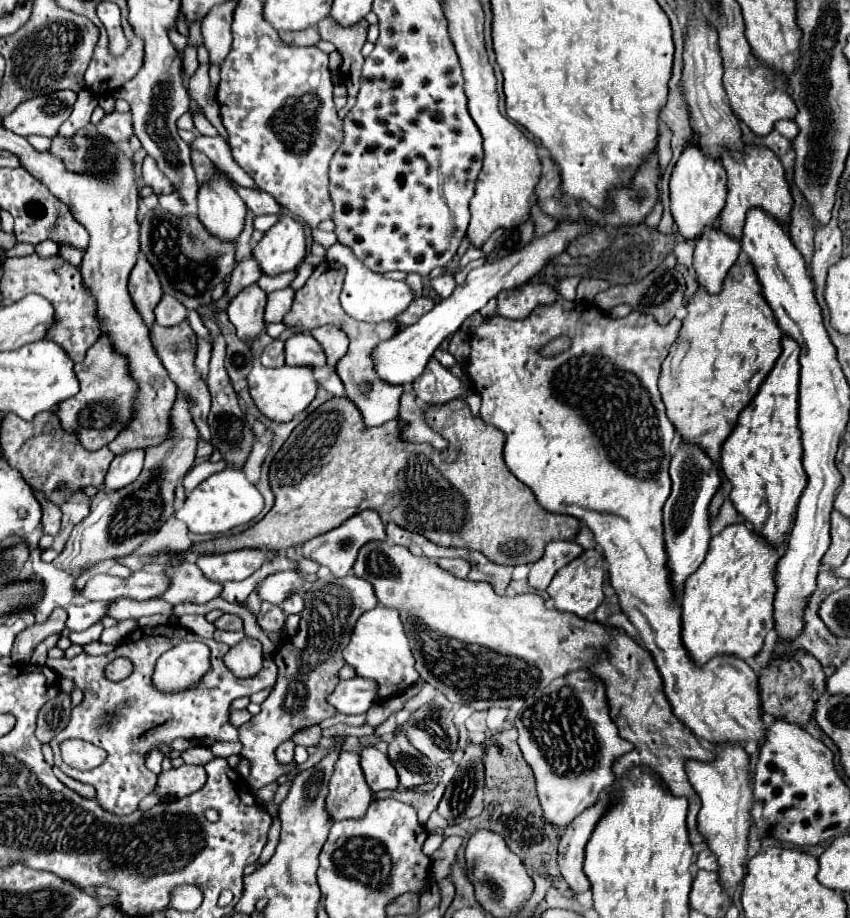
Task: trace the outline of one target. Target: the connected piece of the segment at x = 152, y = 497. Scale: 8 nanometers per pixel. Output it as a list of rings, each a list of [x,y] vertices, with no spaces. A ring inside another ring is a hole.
[[[183,394],[177,396],[171,414],[171,424],[175,438],[159,446],[153,446],[145,452],[145,468],[139,474],[137,482],[115,492],[101,490],[91,500],[89,516],[83,518],[73,528],[63,552],[53,560],[53,566],[73,576],[83,576],[103,560],[115,560],[119,556],[127,556],[133,550],[137,550],[151,534],[155,534],[175,514],[173,492],[179,478],[183,478],[195,462],[195,448],[199,438],[199,432],[189,414],[189,400]]]

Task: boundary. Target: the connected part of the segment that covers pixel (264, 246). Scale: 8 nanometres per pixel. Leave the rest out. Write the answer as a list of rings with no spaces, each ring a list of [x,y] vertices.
[[[281,216],[253,248],[253,256],[269,276],[293,270],[303,260],[305,252],[305,224],[291,216]]]

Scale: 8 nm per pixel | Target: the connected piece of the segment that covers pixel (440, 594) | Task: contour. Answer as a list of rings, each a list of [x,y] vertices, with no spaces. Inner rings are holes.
[[[377,540],[367,542],[367,544],[359,550],[359,556],[357,556],[355,564],[353,564],[353,574],[355,574],[355,576],[359,576],[359,578],[363,578],[363,574],[365,574],[365,580],[373,584],[373,588],[375,588],[375,594],[377,594],[379,602],[381,602],[383,606],[389,606],[389,608],[399,610],[401,620],[403,620],[403,624],[405,624],[405,632],[407,632],[409,642],[411,642],[413,656],[415,656],[415,660],[417,660],[417,672],[419,672],[419,674],[431,674],[431,676],[435,676],[437,680],[441,680],[443,684],[447,684],[447,686],[455,686],[455,688],[459,690],[459,694],[461,694],[465,700],[525,698],[525,696],[533,694],[535,690],[549,686],[555,678],[565,676],[565,674],[575,672],[575,670],[589,670],[593,676],[601,678],[601,680],[603,680],[603,684],[605,684],[605,690],[607,690],[607,700],[609,700],[609,706],[611,706],[613,722],[615,722],[615,724],[617,724],[617,728],[619,728],[619,736],[621,736],[623,740],[629,740],[629,742],[633,744],[633,750],[631,750],[631,752],[627,752],[625,756],[621,756],[621,758],[613,764],[615,776],[619,778],[625,770],[631,770],[631,768],[633,768],[633,764],[647,764],[653,772],[657,772],[657,774],[667,782],[667,786],[671,788],[671,792],[673,792],[675,796],[685,796],[685,798],[689,800],[689,838],[691,838],[691,842],[693,842],[693,844],[705,842],[705,840],[703,840],[703,836],[697,832],[697,812],[699,812],[699,806],[701,806],[701,804],[699,804],[699,796],[697,796],[697,792],[693,790],[693,786],[691,786],[691,784],[689,784],[689,780],[687,780],[685,762],[687,762],[687,760],[691,760],[691,758],[695,758],[695,760],[709,760],[709,758],[713,758],[713,752],[711,752],[711,748],[707,748],[705,744],[701,744],[701,742],[699,742],[701,738],[697,738],[689,728],[685,728],[685,726],[683,726],[683,722],[673,714],[673,710],[671,710],[671,714],[669,714],[669,700],[667,700],[667,698],[665,698],[665,694],[663,694],[663,680],[661,680],[661,674],[659,674],[659,670],[657,670],[657,666],[655,666],[655,662],[653,662],[653,658],[651,658],[649,650],[645,650],[645,648],[643,648],[643,646],[639,646],[633,638],[629,638],[629,636],[625,634],[625,630],[623,630],[623,628],[603,626],[603,624],[593,622],[593,620],[577,618],[575,614],[569,614],[569,612],[547,610],[547,608],[545,608],[545,600],[543,600],[539,594],[519,594],[519,596],[513,596],[513,598],[509,598],[509,596],[497,596],[497,594],[495,594],[495,590],[493,590],[487,582],[473,582],[473,580],[461,580],[461,578],[455,578],[455,576],[451,576],[447,570],[443,570],[443,568],[439,568],[437,564],[429,562],[429,558],[427,558],[427,556],[413,556],[413,554],[409,552],[409,548],[399,546],[399,544],[391,546],[391,544],[387,544],[387,540],[383,540],[383,542],[377,542]]]

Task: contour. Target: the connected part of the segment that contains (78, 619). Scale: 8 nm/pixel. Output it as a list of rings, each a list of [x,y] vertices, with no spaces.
[[[87,602],[83,606],[69,606],[69,618],[65,622],[65,628],[71,632],[83,632],[89,626],[101,622],[107,616],[111,602]]]

